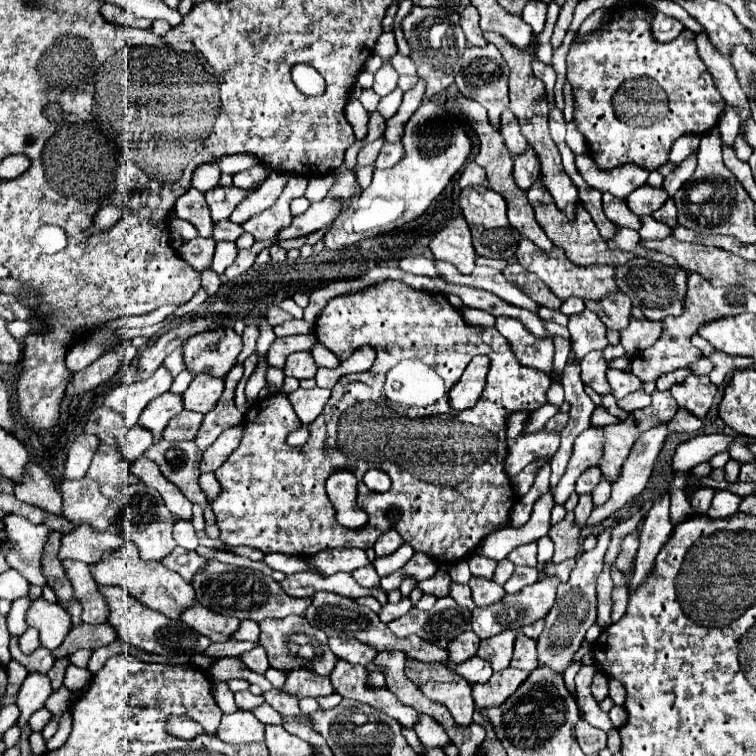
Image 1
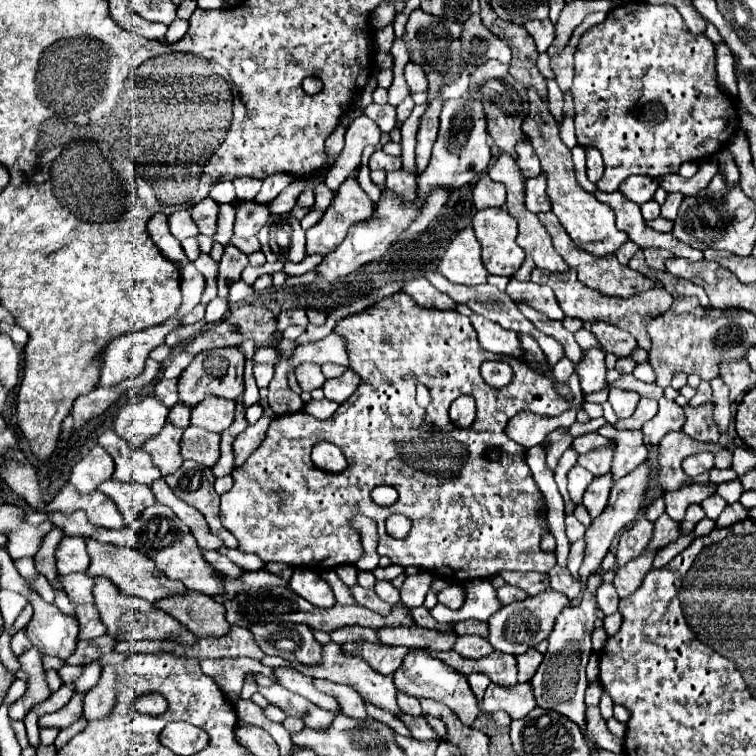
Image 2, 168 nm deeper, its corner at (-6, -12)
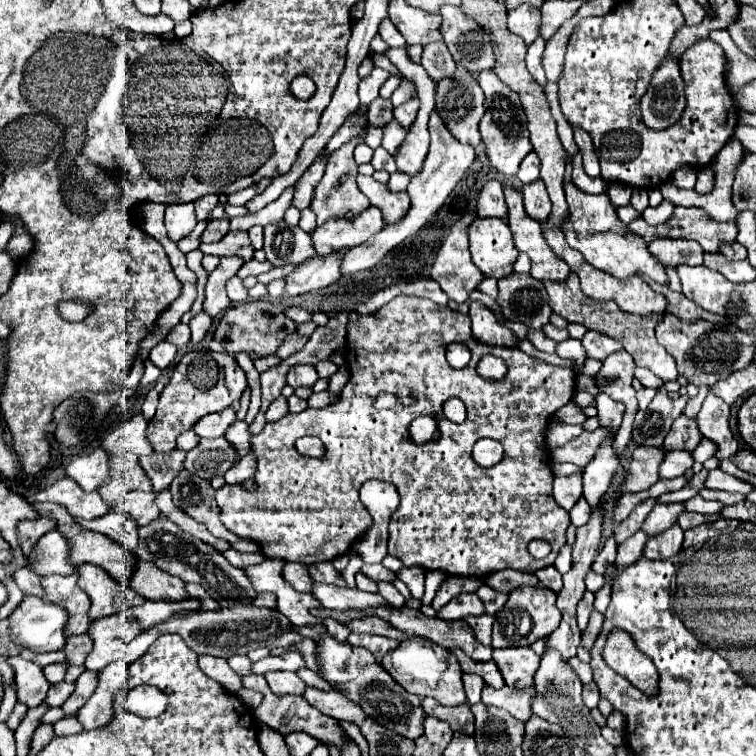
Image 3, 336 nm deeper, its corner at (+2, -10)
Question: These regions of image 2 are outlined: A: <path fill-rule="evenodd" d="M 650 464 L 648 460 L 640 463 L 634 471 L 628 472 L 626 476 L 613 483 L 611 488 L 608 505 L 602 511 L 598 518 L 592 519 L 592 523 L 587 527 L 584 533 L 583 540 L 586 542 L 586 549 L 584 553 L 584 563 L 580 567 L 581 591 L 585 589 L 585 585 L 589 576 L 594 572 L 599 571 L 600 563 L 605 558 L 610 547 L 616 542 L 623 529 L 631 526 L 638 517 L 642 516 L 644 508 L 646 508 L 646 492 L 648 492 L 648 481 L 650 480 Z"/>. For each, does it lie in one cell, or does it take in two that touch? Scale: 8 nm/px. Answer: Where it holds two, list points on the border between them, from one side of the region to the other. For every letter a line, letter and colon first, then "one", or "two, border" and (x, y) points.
A: one

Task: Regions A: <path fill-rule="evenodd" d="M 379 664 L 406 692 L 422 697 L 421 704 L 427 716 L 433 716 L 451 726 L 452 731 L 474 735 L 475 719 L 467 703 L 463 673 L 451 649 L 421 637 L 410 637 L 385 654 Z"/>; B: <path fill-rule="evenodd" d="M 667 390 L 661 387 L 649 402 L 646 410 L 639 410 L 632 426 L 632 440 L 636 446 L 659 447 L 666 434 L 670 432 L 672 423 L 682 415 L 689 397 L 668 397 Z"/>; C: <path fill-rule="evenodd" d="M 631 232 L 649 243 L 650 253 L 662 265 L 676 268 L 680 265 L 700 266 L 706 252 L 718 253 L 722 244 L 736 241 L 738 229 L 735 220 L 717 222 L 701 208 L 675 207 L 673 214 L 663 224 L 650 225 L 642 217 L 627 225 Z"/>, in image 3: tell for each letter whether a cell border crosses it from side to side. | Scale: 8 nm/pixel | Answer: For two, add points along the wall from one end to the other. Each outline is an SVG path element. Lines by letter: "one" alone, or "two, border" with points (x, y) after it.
A: two, border (422, 697), (433, 697), (446, 706), (457, 706), (461, 703), (466, 703)
B: one
C: two, border (648, 242), (655, 238), (663, 237), (690, 239), (694, 240), (706, 251)

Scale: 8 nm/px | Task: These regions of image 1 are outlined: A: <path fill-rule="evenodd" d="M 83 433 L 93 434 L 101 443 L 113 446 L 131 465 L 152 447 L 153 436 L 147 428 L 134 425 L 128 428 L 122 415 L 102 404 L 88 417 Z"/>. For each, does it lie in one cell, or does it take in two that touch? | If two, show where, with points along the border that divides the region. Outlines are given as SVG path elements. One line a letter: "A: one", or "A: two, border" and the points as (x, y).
A: one

